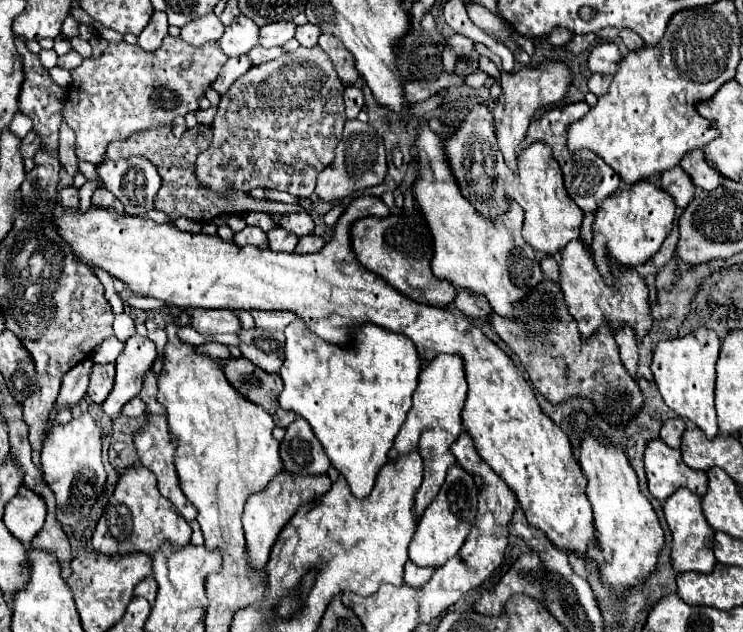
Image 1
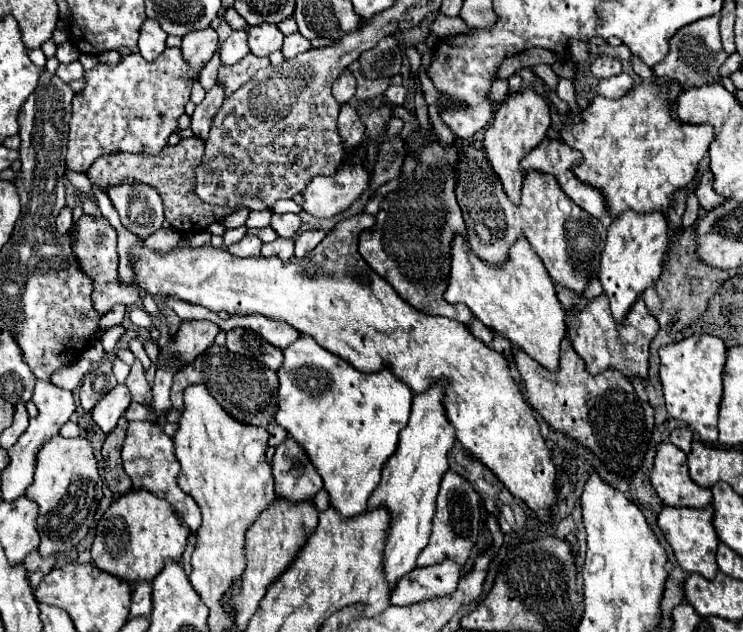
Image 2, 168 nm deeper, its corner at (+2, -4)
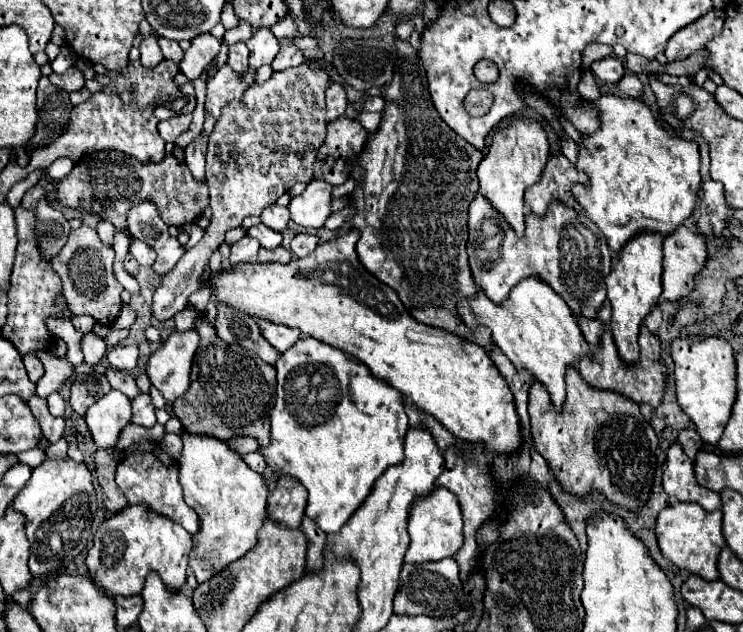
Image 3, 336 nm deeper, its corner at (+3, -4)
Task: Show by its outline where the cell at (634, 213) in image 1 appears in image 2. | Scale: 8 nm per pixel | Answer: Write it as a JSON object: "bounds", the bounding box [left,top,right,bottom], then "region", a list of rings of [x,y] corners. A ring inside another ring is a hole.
{"bounds":[598,212,668,320],"region":[[[620,212],[608,224],[606,246],[600,256],[598,278],[610,300],[616,320],[622,320],[634,300],[656,282],[662,272],[664,254],[668,250],[668,220],[662,212]]]}

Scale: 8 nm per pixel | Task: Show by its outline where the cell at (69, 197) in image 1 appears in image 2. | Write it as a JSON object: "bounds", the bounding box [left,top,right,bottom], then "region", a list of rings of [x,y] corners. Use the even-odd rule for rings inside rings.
{"bounds":[56,206,74,234],"region":[[[64,206],[62,208],[62,212],[58,214],[58,218],[56,218],[56,228],[58,228],[58,232],[62,232],[62,234],[66,234],[68,230],[70,230],[70,226],[74,224],[74,218],[72,218],[72,208],[68,208],[68,206]]]}

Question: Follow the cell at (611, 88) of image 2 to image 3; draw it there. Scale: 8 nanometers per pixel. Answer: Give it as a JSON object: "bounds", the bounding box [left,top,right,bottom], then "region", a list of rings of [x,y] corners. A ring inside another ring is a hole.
{"bounds":[617,74,643,98],"region":[[[625,74],[623,80],[617,82],[617,86],[619,86],[621,92],[625,92],[631,98],[641,98],[643,96],[643,84],[635,74]]]}

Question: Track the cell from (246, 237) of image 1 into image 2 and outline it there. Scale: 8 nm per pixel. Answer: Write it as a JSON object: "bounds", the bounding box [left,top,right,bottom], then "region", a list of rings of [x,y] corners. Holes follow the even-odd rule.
{"bounds":[228,234,262,256],"region":[[[246,234],[240,242],[228,246],[228,252],[232,252],[234,256],[260,256],[260,246],[262,246],[262,240],[254,234]]]}

